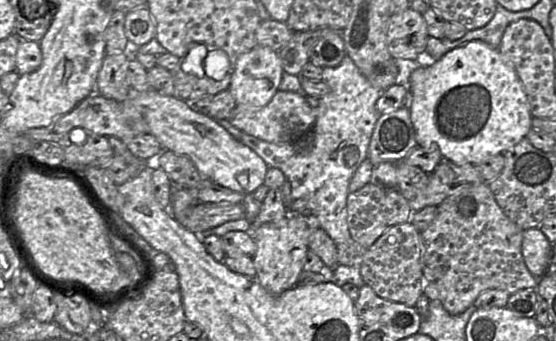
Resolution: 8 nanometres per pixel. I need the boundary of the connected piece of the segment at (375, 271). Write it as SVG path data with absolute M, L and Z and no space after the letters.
M411 222L391 227L367 249L359 269L364 283L379 297L415 306L424 294L421 232Z

